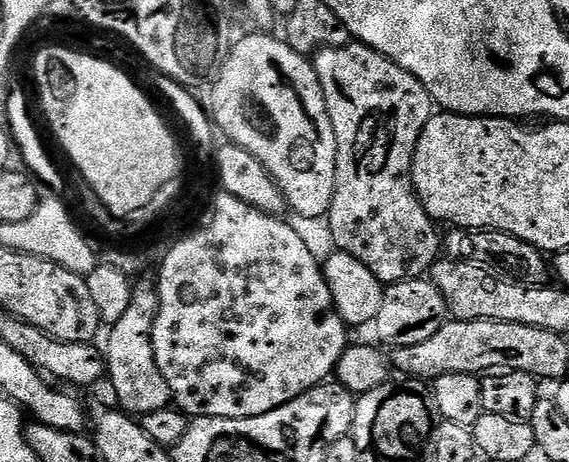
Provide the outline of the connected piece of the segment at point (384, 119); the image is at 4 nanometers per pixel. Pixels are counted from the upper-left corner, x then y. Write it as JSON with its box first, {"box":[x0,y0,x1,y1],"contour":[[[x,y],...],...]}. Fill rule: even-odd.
{"box":[312,41,440,285],"contour":[[[351,41],[347,47],[322,47],[314,52],[312,62],[316,77],[322,86],[328,117],[332,121],[332,129],[336,133],[336,145],[338,146],[334,196],[328,212],[330,235],[334,238],[335,243],[333,246],[337,250],[356,257],[356,261],[361,261],[362,264],[368,265],[368,269],[372,269],[372,273],[384,285],[423,278],[440,258],[440,231],[438,235],[437,229],[439,230],[439,228],[436,226],[435,220],[431,219],[430,214],[426,212],[424,205],[419,201],[418,195],[414,191],[414,179],[410,176],[410,167],[414,164],[414,150],[418,144],[420,133],[432,114],[430,92],[416,77],[412,77],[412,73],[400,69],[400,65],[396,65],[391,59],[379,53],[379,51],[373,51],[370,47],[366,47],[357,41]]]}

